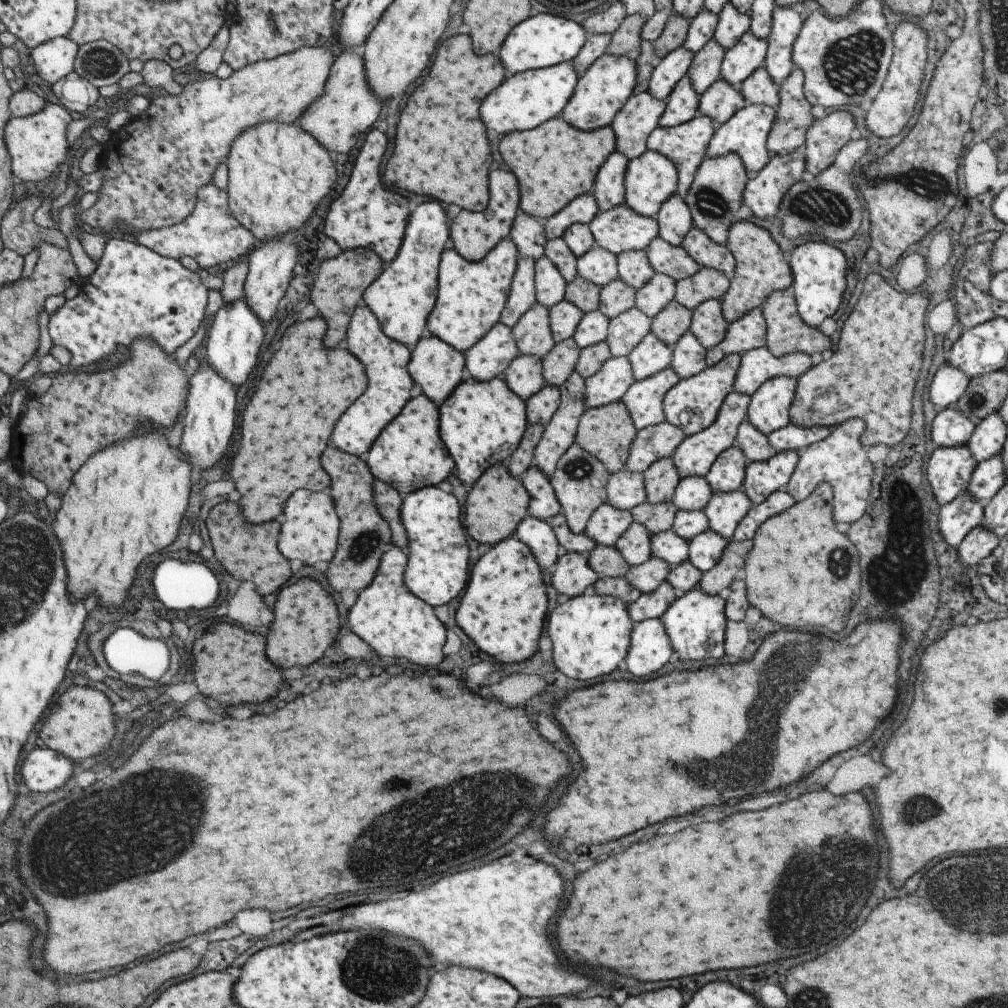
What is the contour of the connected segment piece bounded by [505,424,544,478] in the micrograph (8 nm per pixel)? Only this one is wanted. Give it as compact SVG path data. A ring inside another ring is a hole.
M530 424L526 426L517 448L515 448L505 462L511 476L521 478L531 466L535 447L543 431L544 426L540 424Z

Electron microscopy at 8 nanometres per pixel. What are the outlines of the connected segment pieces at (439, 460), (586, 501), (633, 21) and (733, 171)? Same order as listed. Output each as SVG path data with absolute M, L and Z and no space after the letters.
M423 394L409 399L363 456L374 478L396 488L401 496L445 480L453 472L454 462L440 439L438 420L438 408L432 400Z
M575 442L560 456L548 479L559 501L560 512L564 514L566 525L572 533L583 533L590 516L600 504L606 502L606 482L610 476L596 456L589 454Z
M640 14L626 15L617 30L611 33L606 53L613 56L626 56L634 61L640 53L640 30L646 19Z
M735 153L704 157L682 198L689 209L693 226L702 230L713 242L723 245L728 228L735 221L735 211L742 204L742 192L749 177Z

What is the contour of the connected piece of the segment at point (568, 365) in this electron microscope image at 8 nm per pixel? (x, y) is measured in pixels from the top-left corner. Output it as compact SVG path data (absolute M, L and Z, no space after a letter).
M572 338L556 342L542 358L544 384L557 388L563 384L565 379L574 371L579 353L580 348Z

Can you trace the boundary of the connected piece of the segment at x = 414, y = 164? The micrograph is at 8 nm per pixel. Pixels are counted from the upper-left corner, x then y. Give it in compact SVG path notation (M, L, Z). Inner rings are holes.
M459 34L441 41L435 50L433 64L425 76L425 80L413 90L411 98L407 100L399 122L395 130L395 142L393 152L385 164L381 182L389 188L403 188L409 192L417 192L423 196L431 196L441 202L441 190L443 190L443 202L457 204L459 208L481 212L487 204L487 168L491 164L491 150L485 136L485 126L479 120L479 106L495 86L499 86L505 78L505 69L496 54L473 54L470 36Z

